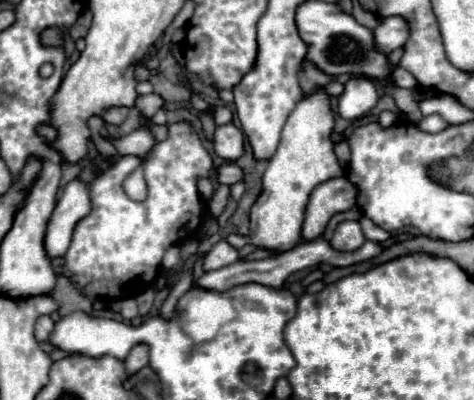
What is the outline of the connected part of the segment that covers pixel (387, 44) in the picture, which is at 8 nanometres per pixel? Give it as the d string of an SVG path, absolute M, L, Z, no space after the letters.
M402 16L382 18L382 22L374 30L374 40L378 50L386 54L404 46L408 36L410 36L410 26L408 26L408 20Z

